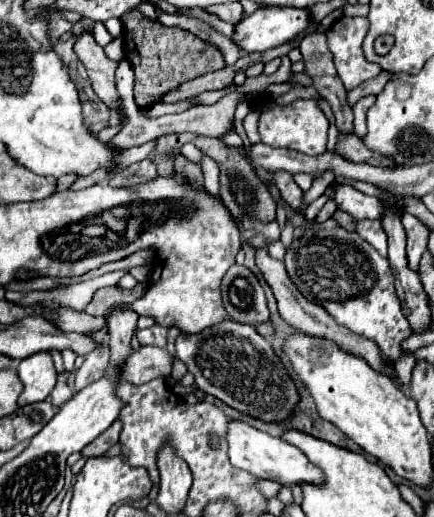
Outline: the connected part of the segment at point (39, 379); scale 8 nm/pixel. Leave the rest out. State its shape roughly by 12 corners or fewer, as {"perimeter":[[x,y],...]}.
{"perimeter":[[49,353],[19,363],[19,407],[49,397],[57,371]]}

